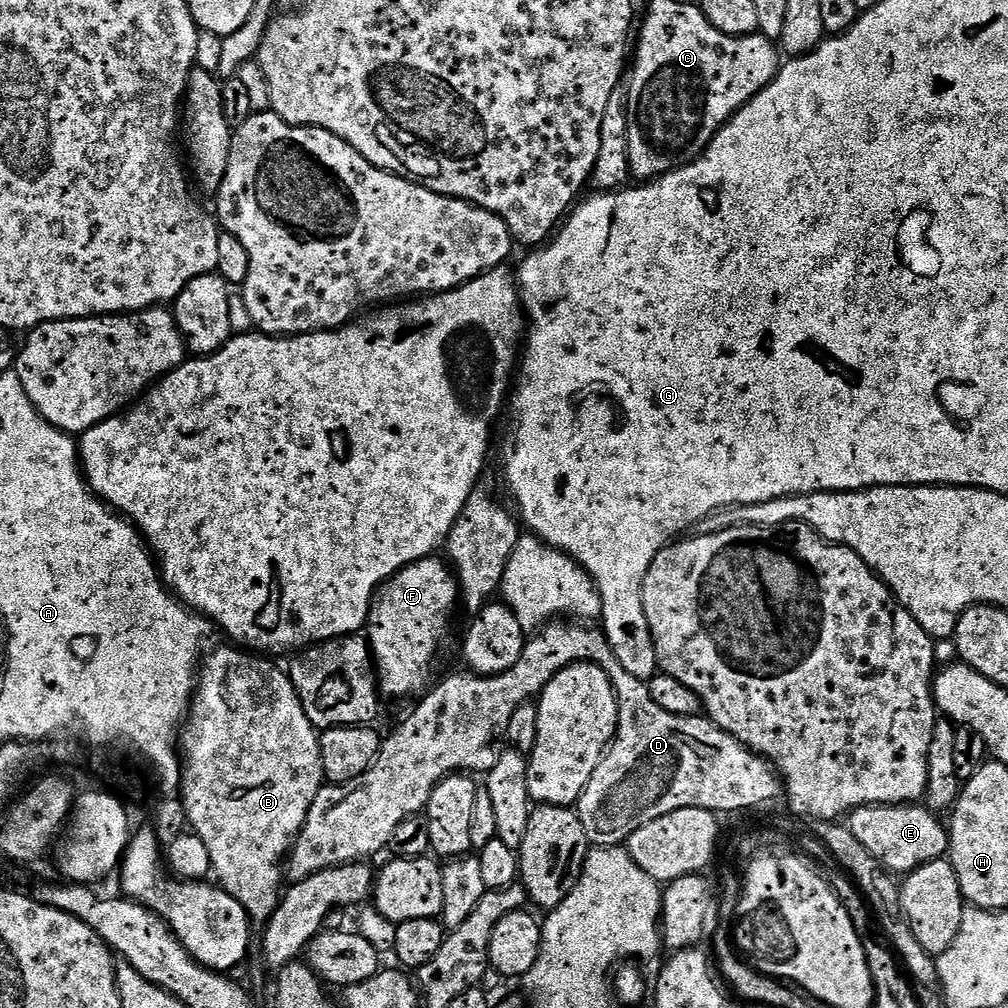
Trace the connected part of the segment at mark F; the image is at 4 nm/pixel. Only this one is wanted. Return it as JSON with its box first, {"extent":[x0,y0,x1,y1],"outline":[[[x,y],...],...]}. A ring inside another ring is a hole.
{"extent":[366,555,462,700],"outline":[[[430,555],[406,565],[384,581],[372,597],[366,639],[372,649],[381,697],[404,700],[429,687],[432,663],[452,628],[452,611],[462,600],[455,571],[443,559],[436,559],[435,555]]]}

